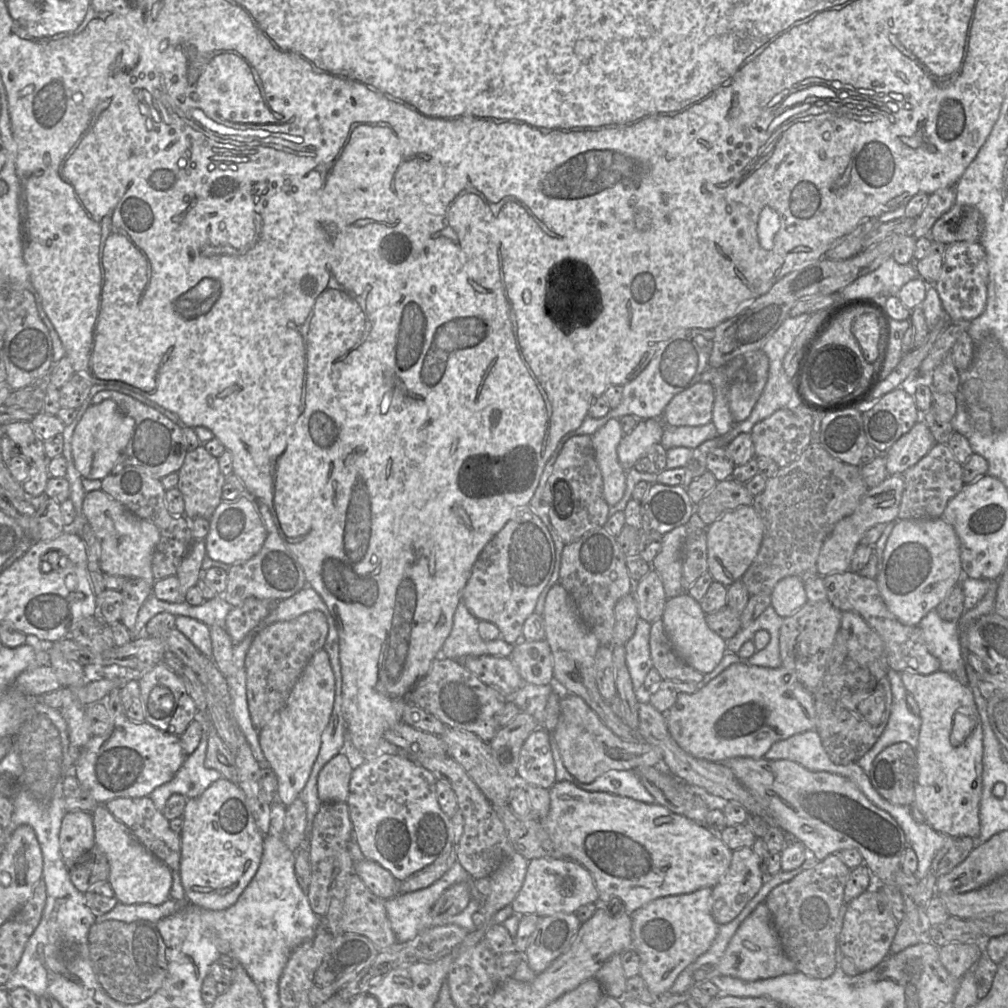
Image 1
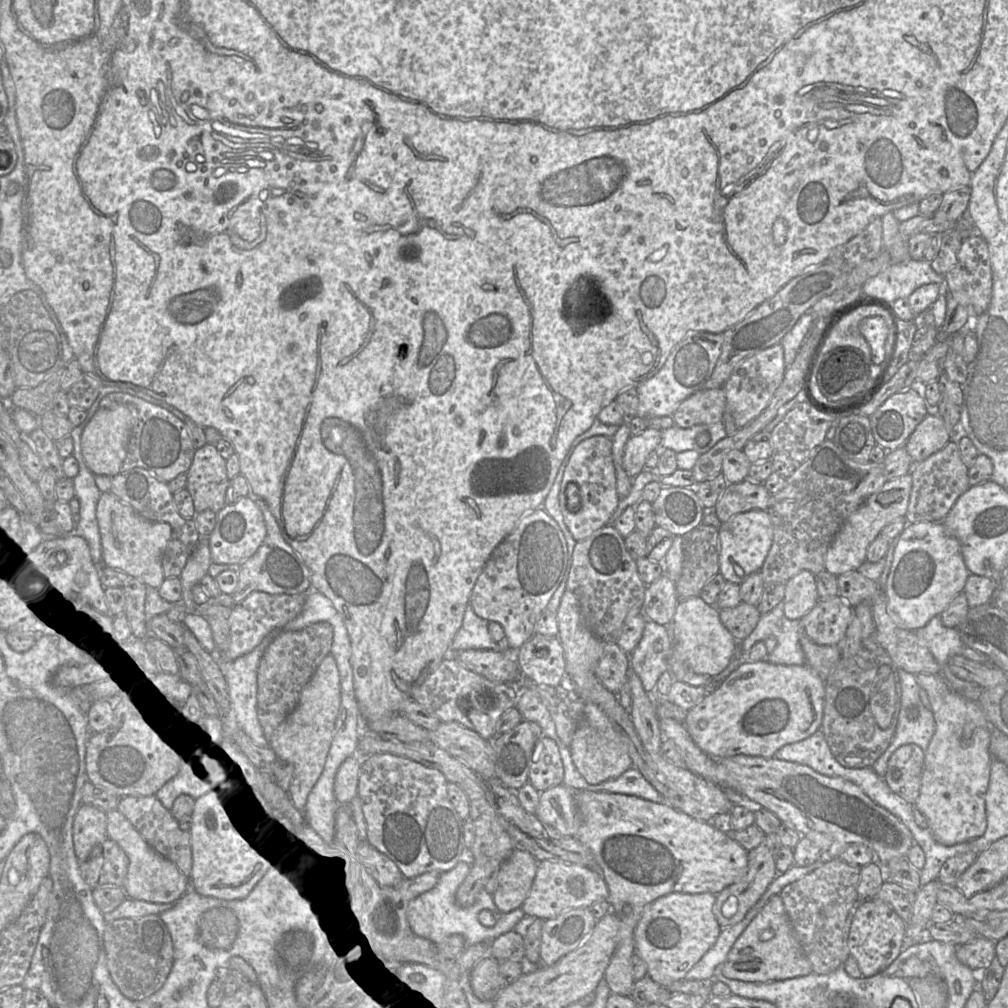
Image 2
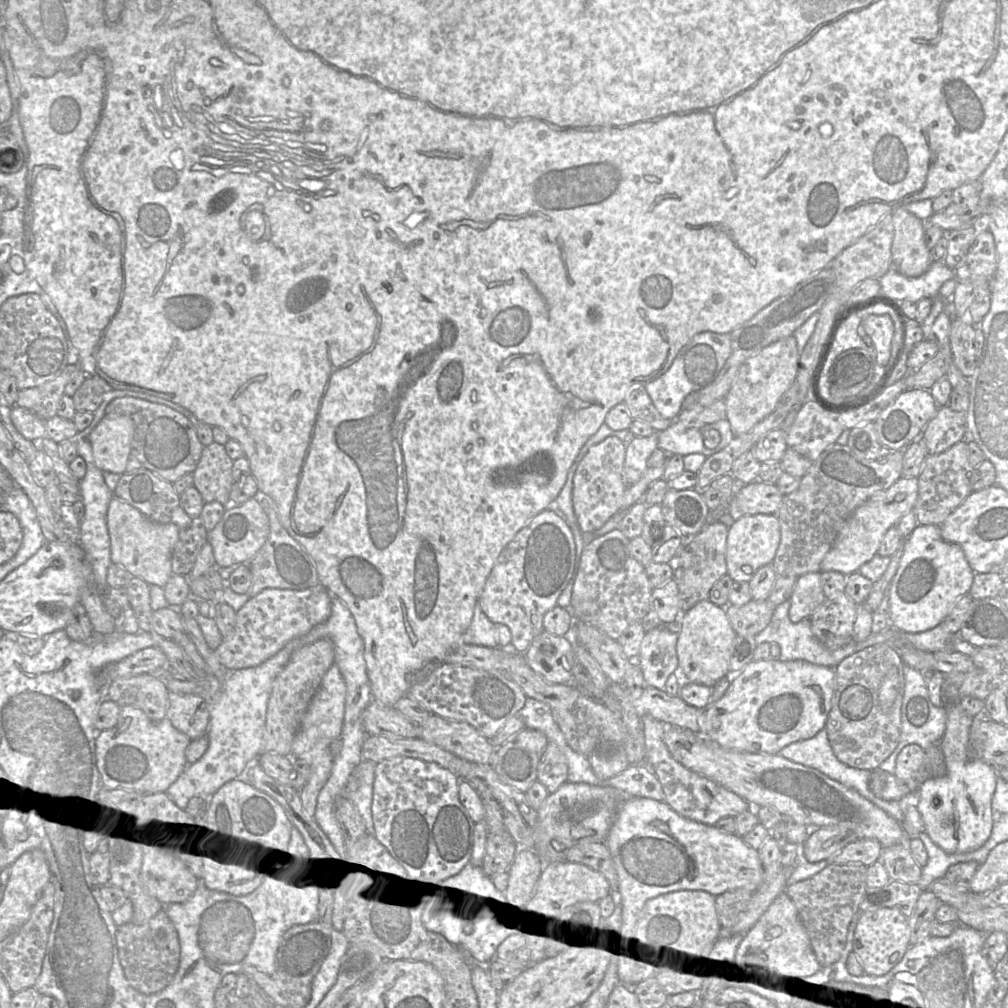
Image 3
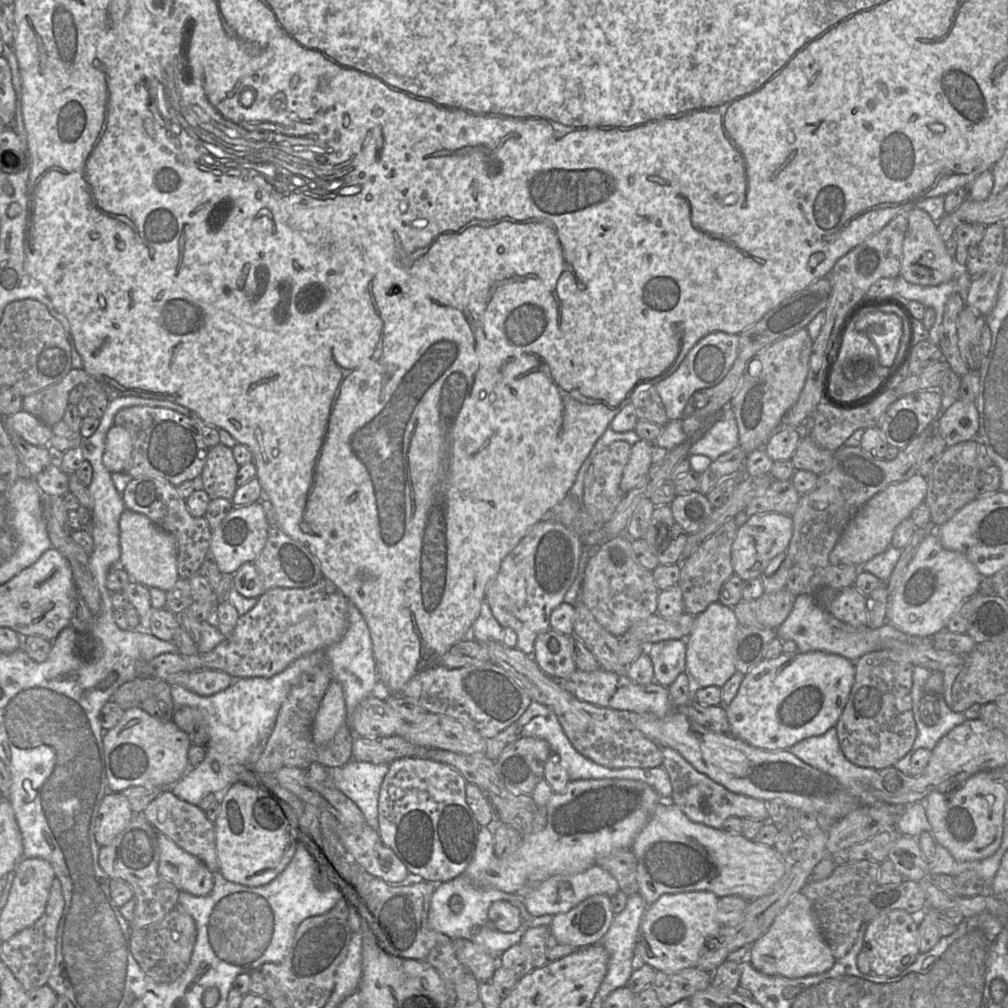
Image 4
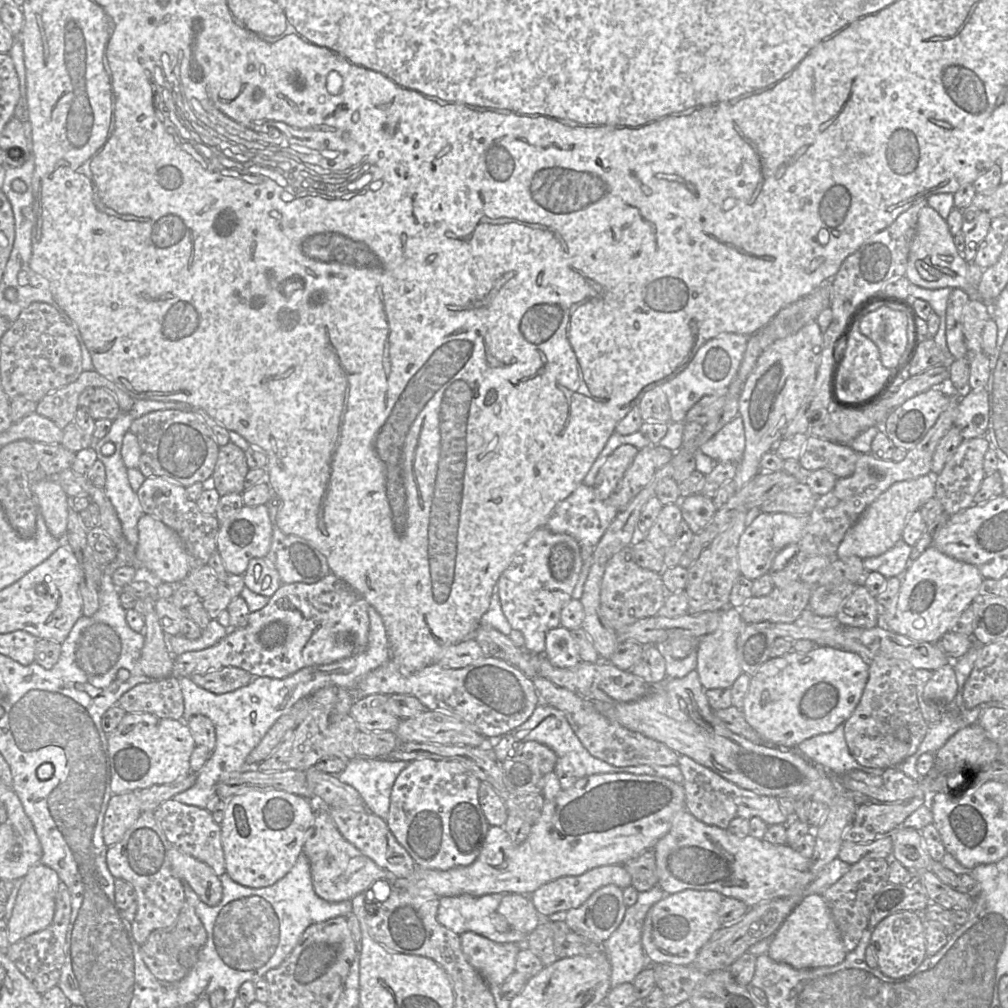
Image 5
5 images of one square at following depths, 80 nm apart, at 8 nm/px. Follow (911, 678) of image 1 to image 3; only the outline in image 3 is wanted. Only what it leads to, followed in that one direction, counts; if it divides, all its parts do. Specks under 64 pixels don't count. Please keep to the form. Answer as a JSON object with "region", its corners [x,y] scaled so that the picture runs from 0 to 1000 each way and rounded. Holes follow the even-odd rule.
{"region":[[[939,700],[938,726],[932,736],[937,748],[938,767],[930,772],[919,774],[911,783],[910,803],[914,808],[918,825],[927,836],[941,846],[960,846],[974,840],[984,824],[984,792],[988,783],[990,769],[982,758],[961,752],[962,722],[965,712],[955,707],[950,701]]]}

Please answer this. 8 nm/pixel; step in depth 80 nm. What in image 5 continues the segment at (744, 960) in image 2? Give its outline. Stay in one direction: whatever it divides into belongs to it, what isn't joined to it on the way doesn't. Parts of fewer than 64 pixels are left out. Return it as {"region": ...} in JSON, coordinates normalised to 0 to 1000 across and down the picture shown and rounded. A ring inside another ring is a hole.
{"region":[[[813,887],[800,889],[785,904],[765,931],[761,947],[790,961],[826,958],[837,952],[840,943],[824,905]]]}

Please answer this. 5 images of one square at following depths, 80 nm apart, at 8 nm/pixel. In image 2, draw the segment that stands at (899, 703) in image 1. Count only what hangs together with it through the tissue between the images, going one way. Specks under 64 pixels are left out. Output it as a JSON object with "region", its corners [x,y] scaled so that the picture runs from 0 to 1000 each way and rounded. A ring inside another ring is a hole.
{"region":[[[891,664],[890,672],[894,688],[888,728],[879,745],[865,760],[874,772],[878,769],[881,754],[888,744],[899,738],[909,738],[918,745],[929,721],[925,705],[914,695],[909,670]]]}

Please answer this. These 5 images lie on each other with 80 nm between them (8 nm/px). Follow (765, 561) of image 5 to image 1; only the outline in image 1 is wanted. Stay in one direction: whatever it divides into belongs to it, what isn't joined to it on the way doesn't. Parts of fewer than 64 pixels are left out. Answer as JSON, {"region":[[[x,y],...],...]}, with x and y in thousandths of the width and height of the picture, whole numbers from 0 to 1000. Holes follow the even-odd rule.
{"region":[[[734,502],[719,508],[700,525],[701,568],[720,582],[735,575],[753,548],[757,530],[757,517],[746,502]]]}

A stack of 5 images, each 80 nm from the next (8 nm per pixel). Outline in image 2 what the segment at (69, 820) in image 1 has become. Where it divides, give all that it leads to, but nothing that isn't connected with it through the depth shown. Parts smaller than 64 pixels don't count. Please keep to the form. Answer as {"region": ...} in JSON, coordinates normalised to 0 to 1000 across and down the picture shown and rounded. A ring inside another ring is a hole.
{"region":[[[81,799],[72,814],[72,837],[77,855],[83,855],[93,839],[106,831],[106,807],[89,799]]]}

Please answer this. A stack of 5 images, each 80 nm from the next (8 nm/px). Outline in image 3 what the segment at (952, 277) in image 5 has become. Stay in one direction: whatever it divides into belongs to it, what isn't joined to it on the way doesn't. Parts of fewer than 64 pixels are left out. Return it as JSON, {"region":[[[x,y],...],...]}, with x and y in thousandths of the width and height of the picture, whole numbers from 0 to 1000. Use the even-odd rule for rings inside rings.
{"region":[[[897,205],[888,207],[884,215],[887,223],[884,244],[886,266],[902,276],[916,273],[927,260],[918,239],[919,219]]]}

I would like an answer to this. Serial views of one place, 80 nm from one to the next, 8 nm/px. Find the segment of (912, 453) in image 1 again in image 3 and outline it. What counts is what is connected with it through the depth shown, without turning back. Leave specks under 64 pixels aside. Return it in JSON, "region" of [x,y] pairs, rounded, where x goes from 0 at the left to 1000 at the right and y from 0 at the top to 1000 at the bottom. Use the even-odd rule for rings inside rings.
{"region":[[[935,403],[919,422],[914,434],[922,451],[926,451],[955,438],[958,428],[958,410]]]}

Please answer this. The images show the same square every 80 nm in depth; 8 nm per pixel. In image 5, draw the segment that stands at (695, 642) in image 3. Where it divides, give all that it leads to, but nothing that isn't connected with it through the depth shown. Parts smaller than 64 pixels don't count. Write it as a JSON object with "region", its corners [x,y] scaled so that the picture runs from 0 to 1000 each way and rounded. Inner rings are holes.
{"region":[[[720,602],[714,605],[714,615],[710,625],[694,632],[690,644],[691,659],[689,665],[692,667],[694,677],[699,685],[724,683],[737,668],[731,654],[730,634],[738,620],[733,605]]]}

